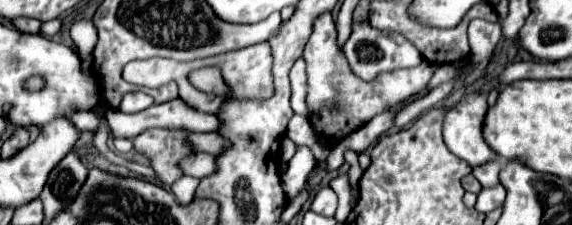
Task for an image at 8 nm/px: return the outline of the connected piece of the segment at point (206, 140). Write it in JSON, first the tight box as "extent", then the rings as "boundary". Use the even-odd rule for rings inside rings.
{"extent":[189,133,227,155],"boundary":[[[193,133],[189,143],[195,149],[195,153],[201,151],[211,155],[219,155],[227,147],[227,141],[219,133]]]}

